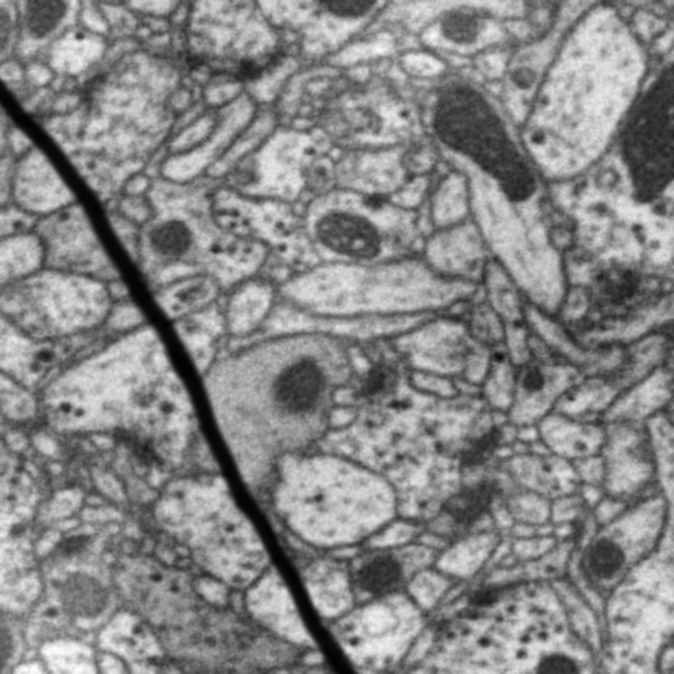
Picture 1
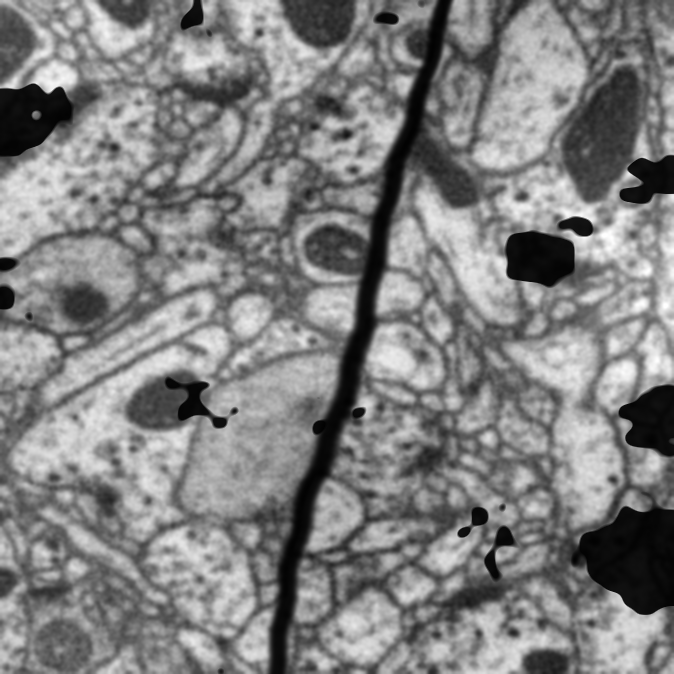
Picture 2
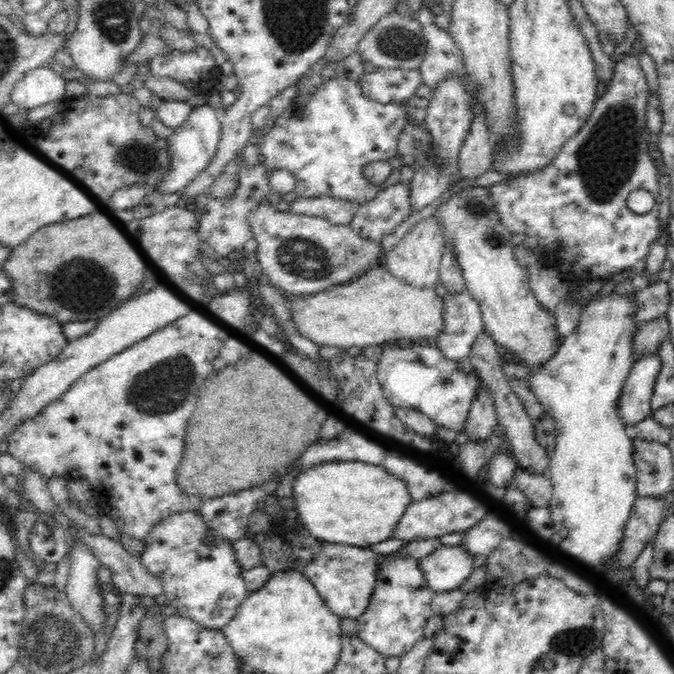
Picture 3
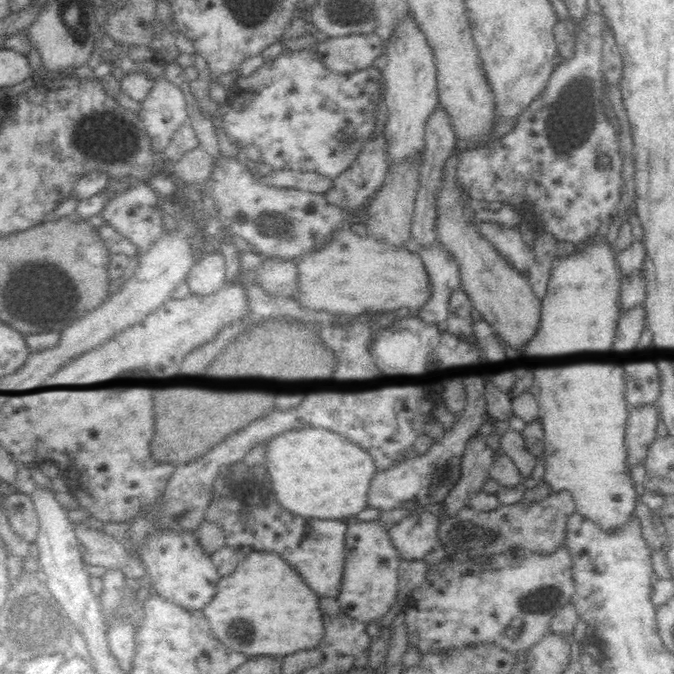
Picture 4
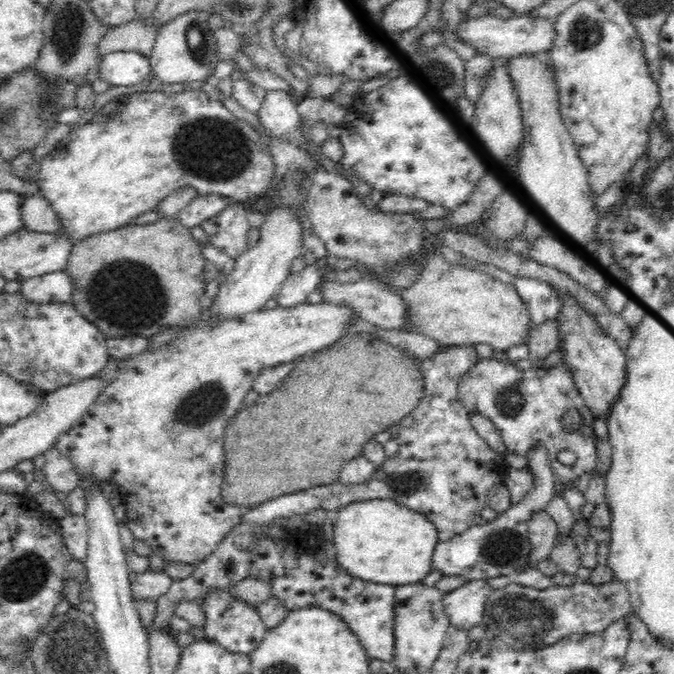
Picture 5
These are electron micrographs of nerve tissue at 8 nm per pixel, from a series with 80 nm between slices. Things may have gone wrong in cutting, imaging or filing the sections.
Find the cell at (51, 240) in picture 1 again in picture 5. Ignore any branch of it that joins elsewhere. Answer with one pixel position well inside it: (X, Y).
(135, 280)

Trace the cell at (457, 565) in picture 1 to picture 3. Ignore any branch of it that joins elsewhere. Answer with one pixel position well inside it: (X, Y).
(482, 539)

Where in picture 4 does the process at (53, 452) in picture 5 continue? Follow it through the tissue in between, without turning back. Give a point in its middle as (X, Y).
(0, 465)

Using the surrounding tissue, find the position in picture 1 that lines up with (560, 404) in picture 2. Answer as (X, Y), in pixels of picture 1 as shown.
(607, 405)

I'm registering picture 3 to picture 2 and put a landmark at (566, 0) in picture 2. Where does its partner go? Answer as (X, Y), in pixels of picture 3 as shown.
(573, 8)

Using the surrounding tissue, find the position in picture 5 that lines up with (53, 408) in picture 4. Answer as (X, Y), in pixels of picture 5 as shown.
(121, 434)

